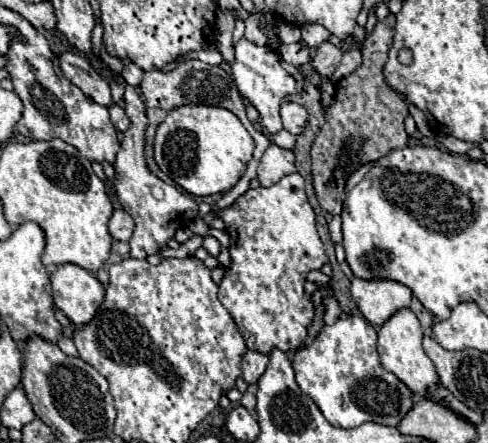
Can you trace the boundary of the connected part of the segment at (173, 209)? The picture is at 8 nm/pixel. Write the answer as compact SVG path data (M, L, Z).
M125 86L125 112L131 118L131 128L123 134L121 150L117 154L115 162L115 194L121 206L135 218L135 230L129 240L131 244L131 256L133 258L147 258L149 254L155 254L157 250L165 248L165 244L173 238L175 230L181 224L181 216L189 210L191 216L197 216L197 204L193 198L183 194L177 186L171 186L157 178L155 174L149 172L147 162L145 162L145 126L147 126L147 116L145 116L145 106L133 86Z

